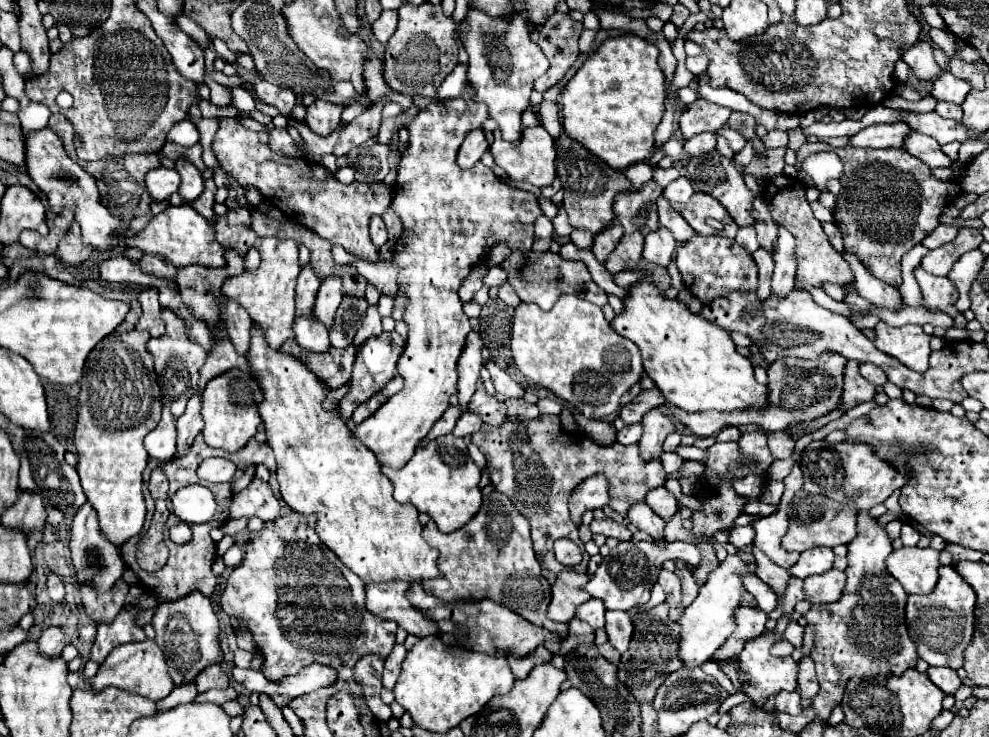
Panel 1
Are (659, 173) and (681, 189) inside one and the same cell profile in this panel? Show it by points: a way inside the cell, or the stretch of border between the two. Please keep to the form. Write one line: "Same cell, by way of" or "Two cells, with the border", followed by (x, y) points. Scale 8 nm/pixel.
Two cells, with the border (664, 190), (665, 187), (669, 185), (669, 183), (672, 183), (673, 181), (675, 181), (675, 179), (679, 179), (679, 177), (683, 176), (683, 174)

